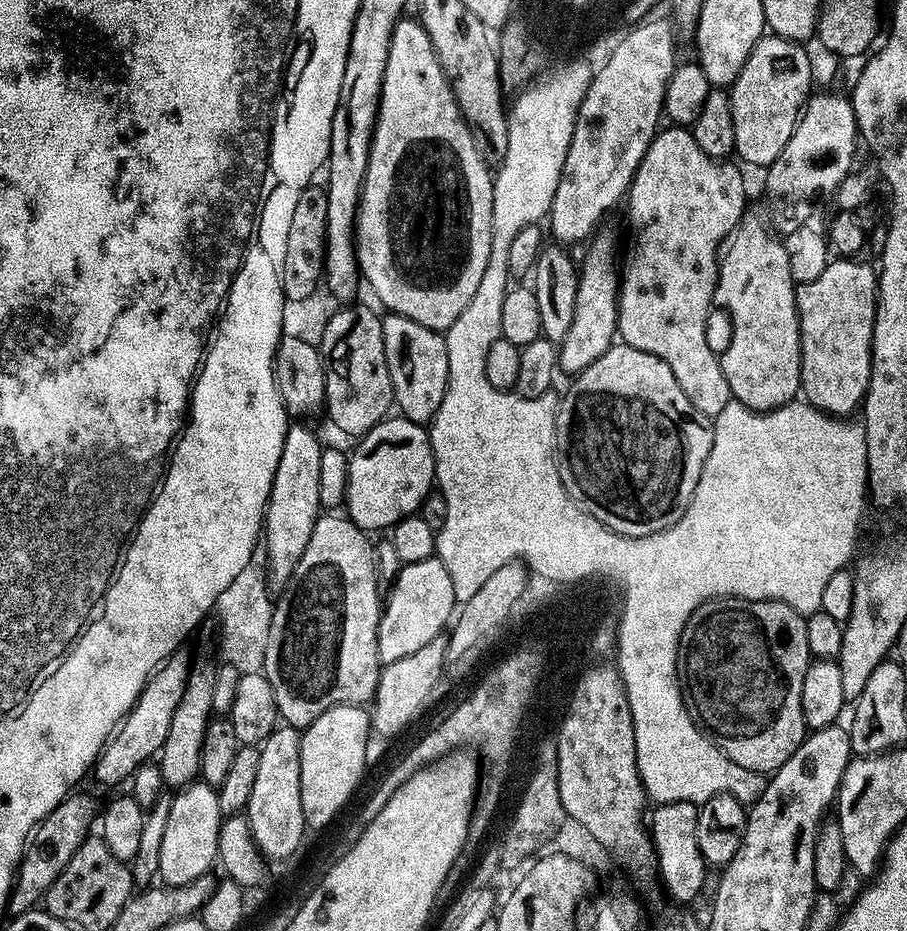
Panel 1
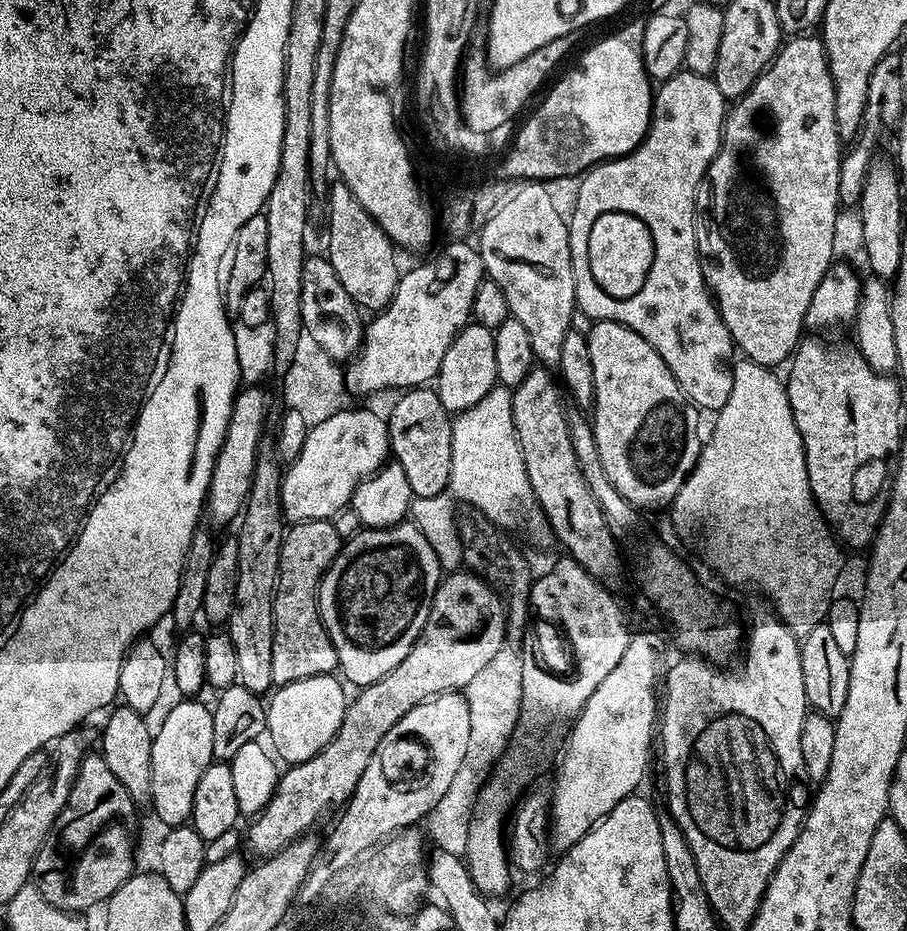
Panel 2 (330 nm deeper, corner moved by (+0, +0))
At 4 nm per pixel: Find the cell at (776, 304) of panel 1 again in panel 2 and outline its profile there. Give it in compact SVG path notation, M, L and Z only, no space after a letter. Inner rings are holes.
M796 34L785 39L779 52L773 58L765 72L752 83L750 90L741 96L727 109L724 117L724 133L720 139L720 149L710 162L706 177L706 196L708 192L708 225L703 225L698 236L702 274L720 309L720 317L730 330L733 345L740 348L747 359L753 360L763 368L775 369L776 364L783 365L796 351L806 332L806 310L810 310L810 302L814 298L814 290L818 290L818 282L834 263L832 247L834 246L834 226L837 213L842 208L839 196L839 170L842 157L842 141L836 125L836 87L832 81L832 71L828 69L828 55L824 49L824 41L816 34Z

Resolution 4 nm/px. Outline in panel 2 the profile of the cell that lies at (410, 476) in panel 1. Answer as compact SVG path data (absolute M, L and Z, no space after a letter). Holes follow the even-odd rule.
M345 407L324 422L309 427L301 453L283 469L280 477L280 507L289 525L307 520L332 520L352 503L355 488L369 476L383 468L389 459L388 422L383 415L364 408Z

